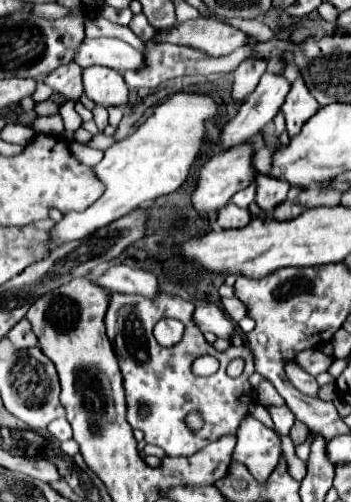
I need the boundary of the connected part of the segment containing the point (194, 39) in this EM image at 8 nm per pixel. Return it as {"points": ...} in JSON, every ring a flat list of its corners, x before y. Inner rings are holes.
{"points":[[196,18,184,22,180,28,170,32,158,32,154,42,170,42,180,46,198,48,210,56,232,54,232,50,248,44,248,34,222,22,210,22,206,18]]}

